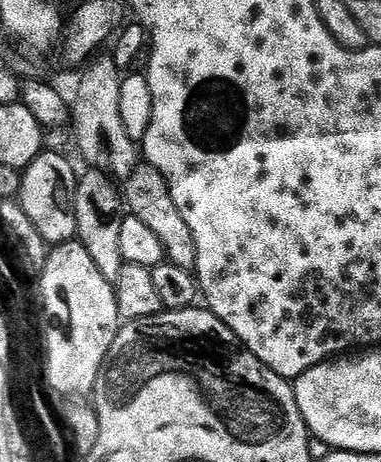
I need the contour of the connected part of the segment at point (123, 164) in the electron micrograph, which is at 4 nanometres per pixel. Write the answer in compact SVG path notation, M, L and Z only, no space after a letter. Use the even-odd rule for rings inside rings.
M112 57L101 58L94 58L84 68L86 71L77 83L77 92L74 93L73 99L71 95L71 135L75 140L75 147L77 143L82 157L89 162L88 166L92 170L102 171L114 180L124 181L139 162L139 143L138 140L127 137L123 116L119 114L122 68L115 65Z

